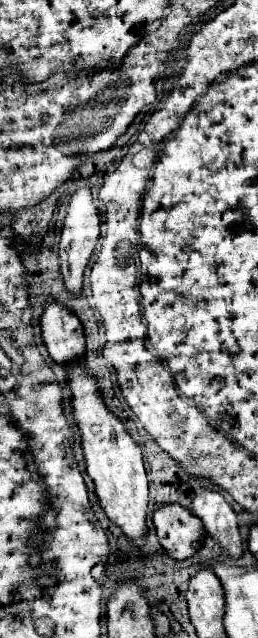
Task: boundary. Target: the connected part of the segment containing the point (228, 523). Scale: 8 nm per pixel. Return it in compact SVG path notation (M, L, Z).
M202 488L192 500L192 514L204 522L206 532L222 544L230 556L242 554L242 538L236 524L236 512L220 492Z

